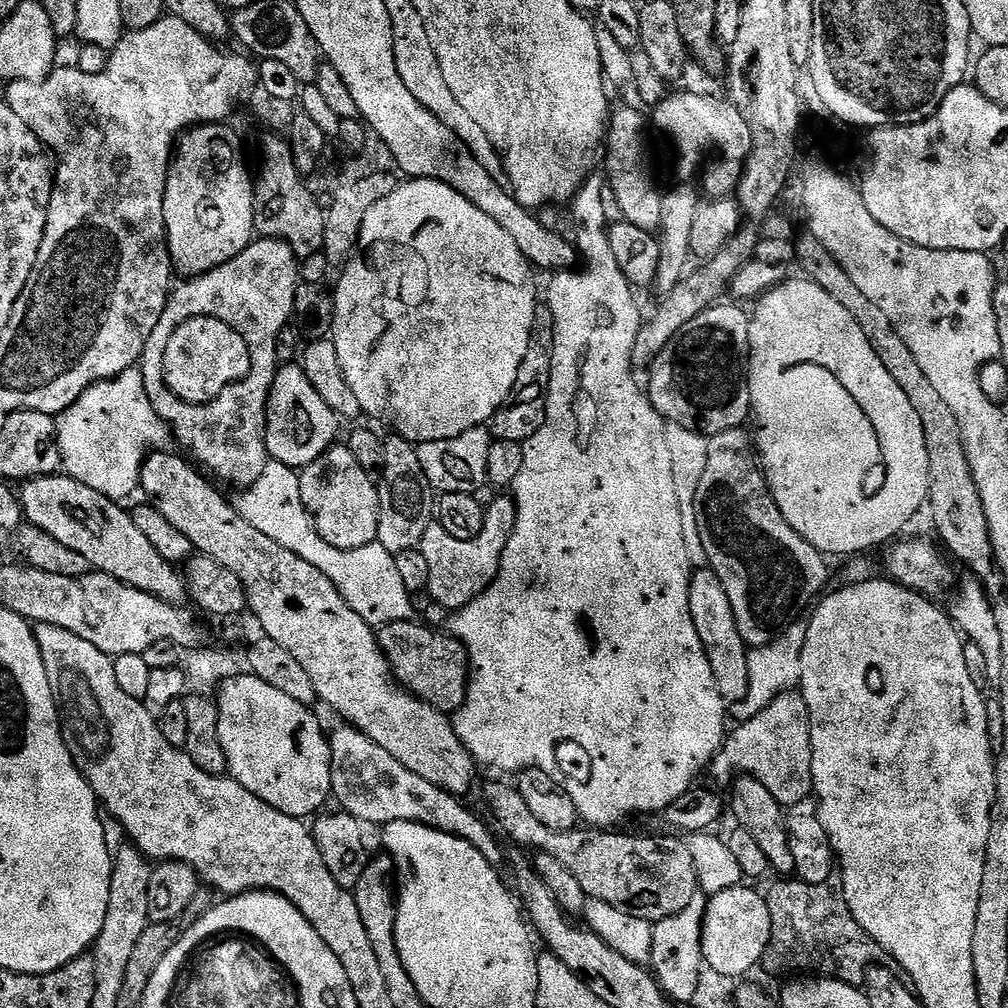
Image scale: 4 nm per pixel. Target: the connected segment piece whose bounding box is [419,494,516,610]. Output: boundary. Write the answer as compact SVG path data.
M508 494L497 496L500 496L497 500L487 501L486 519L478 538L453 538L446 534L446 530L442 530L438 522L432 523L422 538L419 549L422 554L426 554L426 563L430 569L430 582L426 590L446 609L464 608L474 602L474 598L482 595L498 574L506 542L510 542L510 534L514 534L516 502Z

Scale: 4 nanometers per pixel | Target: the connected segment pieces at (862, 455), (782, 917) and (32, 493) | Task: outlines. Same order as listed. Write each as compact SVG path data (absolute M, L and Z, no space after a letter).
M807 278L800 280L785 279L771 288L755 301L748 322L748 381L750 382L750 398L752 399L751 419L756 420L754 431L754 447L758 453L760 467L764 469L764 477L768 483L770 494L782 510L782 518L790 522L790 526L810 546L814 546L825 557L844 556L851 558L857 554L871 553L871 548L879 544L887 545L901 535L900 531L919 514L928 502L930 486L930 462L926 455L926 434L922 434L922 422L914 411L914 406L906 398L902 386L894 382L894 378L882 366L878 354L874 354L874 346L870 346L870 338L862 334L862 326L854 322L850 310L839 304L822 286L818 286Z
M782 878L766 892L772 928L761 969L774 976L817 974L860 986L868 969L880 966L882 946L854 922L843 891L832 887L831 883L803 884L798 878Z
M67 474L25 480L21 488L24 489L19 489L18 495L24 520L38 526L38 530L46 530L50 538L58 538L62 546L70 546L70 550L84 555L95 571L118 578L118 582L134 586L134 590L142 590L167 604L180 606L188 600L188 585L185 577L176 573L177 565L166 562L154 550L146 534L134 526L131 511L123 512L117 501L98 494L98 490L90 490L90 486L82 486L82 482Z

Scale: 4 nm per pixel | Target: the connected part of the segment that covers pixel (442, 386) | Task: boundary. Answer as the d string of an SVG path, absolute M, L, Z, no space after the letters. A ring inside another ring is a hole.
M405 179L397 183L396 188L382 202L374 202L370 210L366 210L366 218L362 222L360 240L347 264L339 273L340 281L334 287L332 305L334 306L334 322L330 339L334 350L338 350L338 366L342 366L342 374L346 374L346 386L354 390L354 398L358 398L358 406L366 417L373 416L392 427L397 436L411 440L413 444L438 442L446 438L458 438L458 434L466 434L466 430L487 425L492 415L510 398L514 390L514 382L518 379L518 366L522 366L522 358L526 358L526 349L530 346L530 334L534 326L534 314L538 307L536 301L536 284L532 281L533 265L518 250L514 238L494 222L487 214L482 214L474 202L462 198L458 190L450 190L437 180Z

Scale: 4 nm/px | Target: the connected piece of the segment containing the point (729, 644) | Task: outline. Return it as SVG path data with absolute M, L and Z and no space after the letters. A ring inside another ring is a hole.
M698 568L692 573L690 618L694 618L694 630L698 630L698 638L702 638L706 658L710 658L710 670L714 670L714 682L718 682L722 698L732 706L741 704L750 690L750 649L744 643L742 634L738 634L738 622L730 607L730 598L726 598L726 590L722 582L718 582L718 574L714 574L712 568Z

